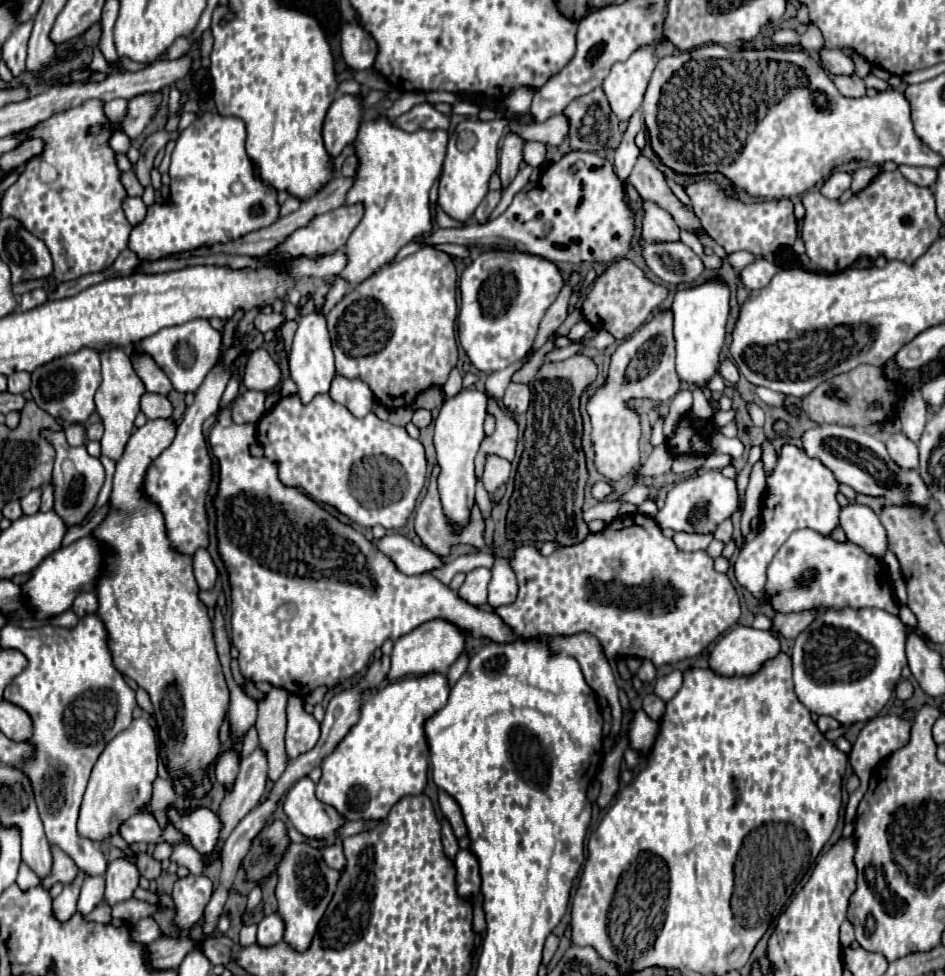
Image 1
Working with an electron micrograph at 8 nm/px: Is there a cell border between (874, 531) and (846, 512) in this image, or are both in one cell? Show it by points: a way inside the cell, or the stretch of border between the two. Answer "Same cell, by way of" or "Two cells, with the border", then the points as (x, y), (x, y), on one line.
Same cell, by way of (875, 528), (865, 516)

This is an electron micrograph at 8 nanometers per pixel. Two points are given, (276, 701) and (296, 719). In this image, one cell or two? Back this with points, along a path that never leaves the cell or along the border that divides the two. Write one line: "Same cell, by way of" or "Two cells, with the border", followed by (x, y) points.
Two cells, with the border (288, 760), (284, 738), (286, 735), (287, 724), (287, 703), (290, 694)

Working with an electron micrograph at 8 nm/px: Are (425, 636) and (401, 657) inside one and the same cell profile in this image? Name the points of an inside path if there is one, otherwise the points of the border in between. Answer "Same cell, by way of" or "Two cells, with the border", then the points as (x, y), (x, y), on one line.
Same cell, by way of (399, 648)

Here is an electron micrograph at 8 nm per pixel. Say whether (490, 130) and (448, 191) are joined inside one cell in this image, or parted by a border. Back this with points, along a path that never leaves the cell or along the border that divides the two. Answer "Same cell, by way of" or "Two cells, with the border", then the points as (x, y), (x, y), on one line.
Same cell, by way of (472, 160)

